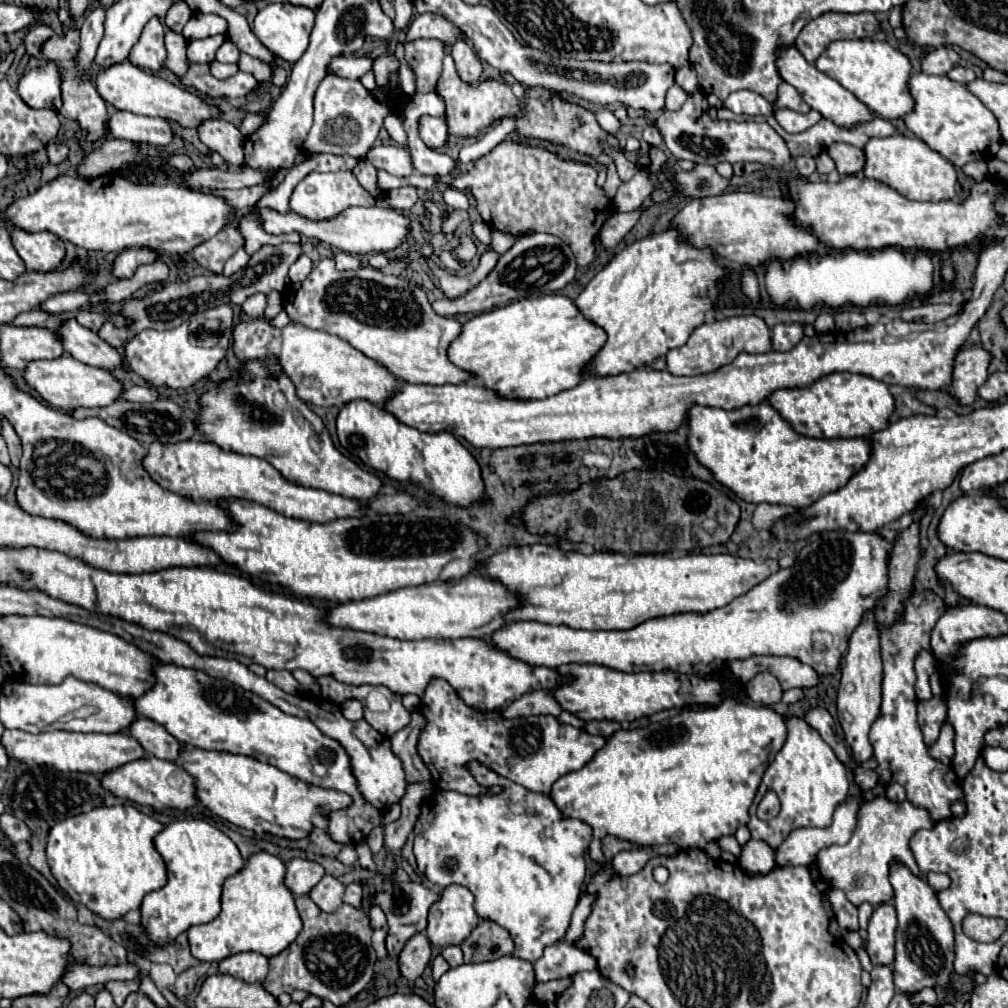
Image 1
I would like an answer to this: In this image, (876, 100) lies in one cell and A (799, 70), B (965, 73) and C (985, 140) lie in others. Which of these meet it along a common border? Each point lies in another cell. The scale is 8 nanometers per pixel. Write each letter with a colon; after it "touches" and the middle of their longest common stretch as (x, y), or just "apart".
A: touches (845, 88)
B: apart
C: touches (912, 95)

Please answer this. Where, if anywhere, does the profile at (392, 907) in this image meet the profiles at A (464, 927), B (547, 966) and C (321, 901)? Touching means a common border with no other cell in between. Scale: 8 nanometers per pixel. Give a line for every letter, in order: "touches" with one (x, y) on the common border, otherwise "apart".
A: touches (429, 908)
B: apart
C: apart

